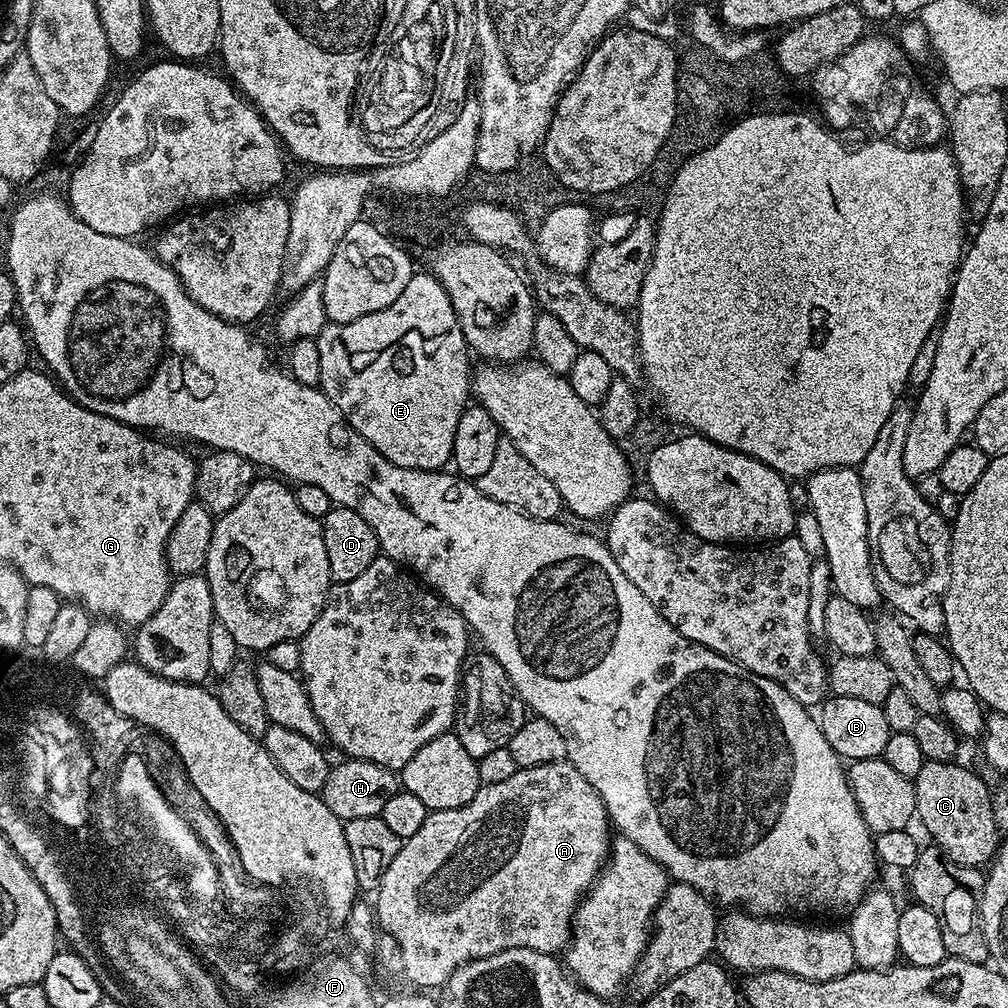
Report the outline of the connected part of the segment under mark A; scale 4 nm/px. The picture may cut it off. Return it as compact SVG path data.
M567 759L558 762L550 762L546 766L530 766L529 768L517 768L510 778L503 782L485 784L466 802L466 806L458 806L454 810L442 810L441 812L429 811L426 822L418 834L401 843L398 854L394 854L394 862L386 866L386 874L382 874L380 887L375 889L374 916L379 927L389 932L398 942L402 950L402 976L405 976L412 985L420 990L439 989L443 986L450 974L458 970L471 960L486 958L490 954L498 954L502 950L511 948L529 948L549 954L563 953L568 947L572 935L572 916L576 912L578 901L591 888L596 877L599 876L601 868L604 867L610 851L610 821L608 811L594 786L578 774L578 770Z

